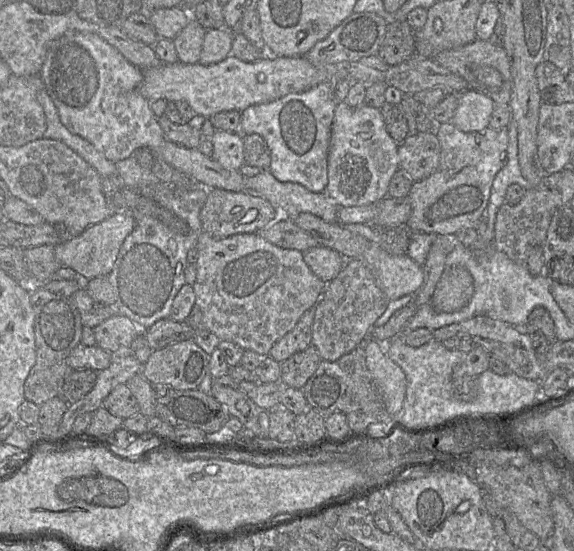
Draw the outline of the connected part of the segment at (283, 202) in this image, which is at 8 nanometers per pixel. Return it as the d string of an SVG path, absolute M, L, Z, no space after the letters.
M263 170L254 177L245 177L245 187L244 192L265 198L279 210L281 216L295 218L301 213L311 213L326 222L339 223L339 206L325 191L315 193L299 183L281 182L269 170Z

